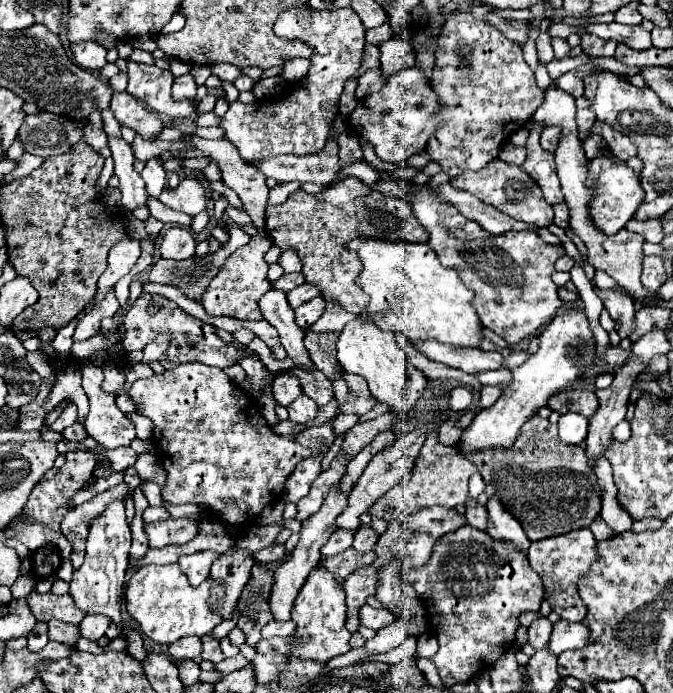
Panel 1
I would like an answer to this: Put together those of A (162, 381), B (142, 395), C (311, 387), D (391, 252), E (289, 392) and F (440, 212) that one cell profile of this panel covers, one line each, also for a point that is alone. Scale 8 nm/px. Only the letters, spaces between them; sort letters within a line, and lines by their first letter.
A B
C
D
E
F

